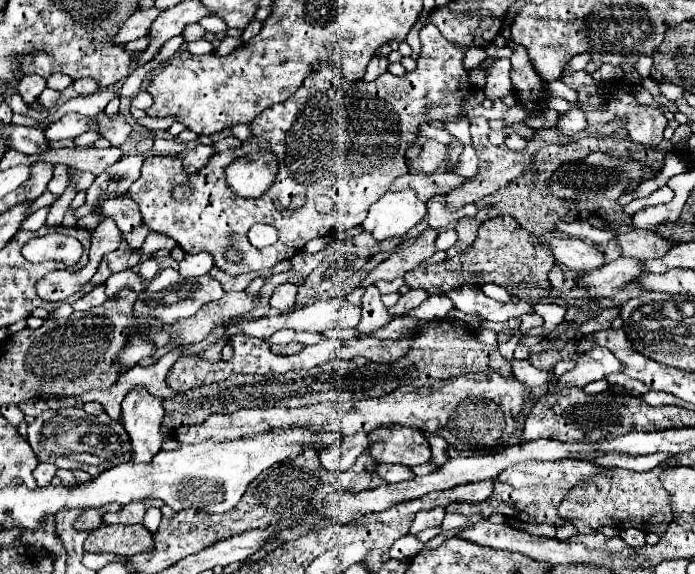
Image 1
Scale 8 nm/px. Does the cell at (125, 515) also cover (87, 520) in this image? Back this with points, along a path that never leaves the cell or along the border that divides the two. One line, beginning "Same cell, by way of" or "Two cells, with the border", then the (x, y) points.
Two cells, with the border (104, 524), (103, 517), (108, 512), (120, 511), (124, 506)

